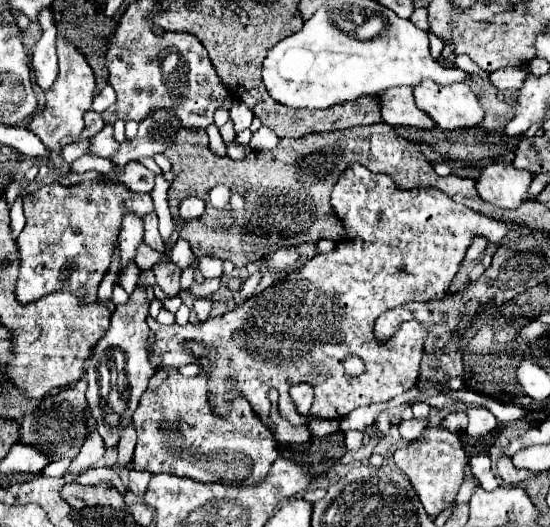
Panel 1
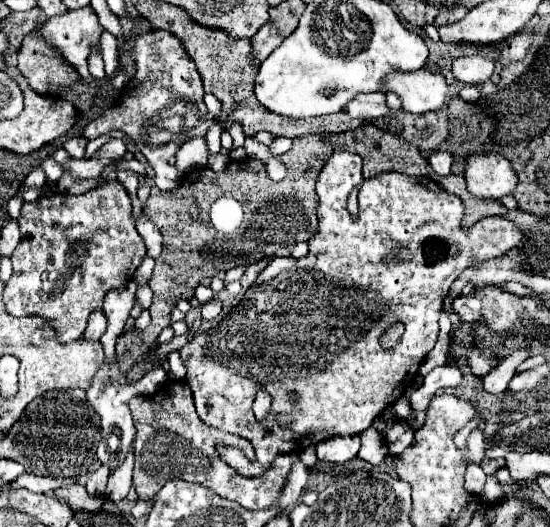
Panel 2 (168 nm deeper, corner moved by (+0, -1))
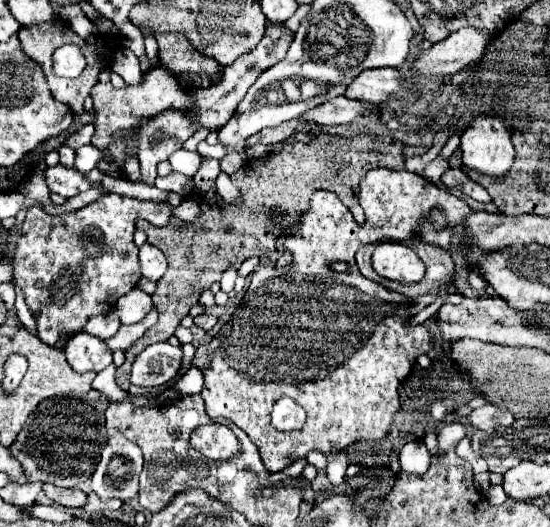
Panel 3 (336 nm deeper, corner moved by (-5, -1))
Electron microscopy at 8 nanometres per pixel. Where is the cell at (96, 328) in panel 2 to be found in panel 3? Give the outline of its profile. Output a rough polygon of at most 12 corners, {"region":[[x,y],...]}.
{"region":[[75,334],[65,358],[75,372],[101,372],[111,350],[101,338]]}

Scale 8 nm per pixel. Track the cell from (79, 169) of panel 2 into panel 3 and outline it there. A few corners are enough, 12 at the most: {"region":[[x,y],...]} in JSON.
{"region":[[45,170],[51,192],[63,198],[91,188],[79,170]]}

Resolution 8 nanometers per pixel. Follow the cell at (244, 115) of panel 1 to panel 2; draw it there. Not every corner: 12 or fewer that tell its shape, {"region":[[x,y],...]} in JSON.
{"region":[[228,122],[228,132],[234,138],[234,148],[244,146],[246,134],[242,124]]}

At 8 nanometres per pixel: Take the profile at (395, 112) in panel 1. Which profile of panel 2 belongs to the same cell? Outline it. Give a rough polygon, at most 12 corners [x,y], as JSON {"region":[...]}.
{"region":[[384,92],[356,96],[346,108],[354,118],[404,114],[386,104]]}

